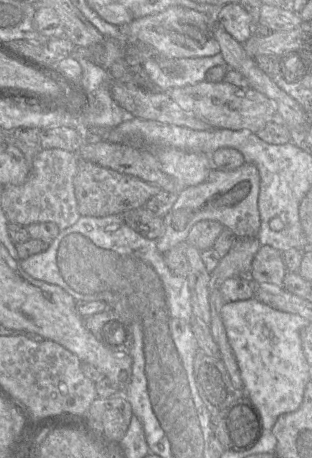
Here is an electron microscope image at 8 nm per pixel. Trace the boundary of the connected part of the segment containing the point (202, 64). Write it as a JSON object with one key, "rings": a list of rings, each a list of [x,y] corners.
{"rings":[[[220,53],[196,58],[156,56],[143,63],[143,68],[154,84],[155,90],[161,91],[202,82],[205,80],[205,73],[215,66],[227,66]]]}

